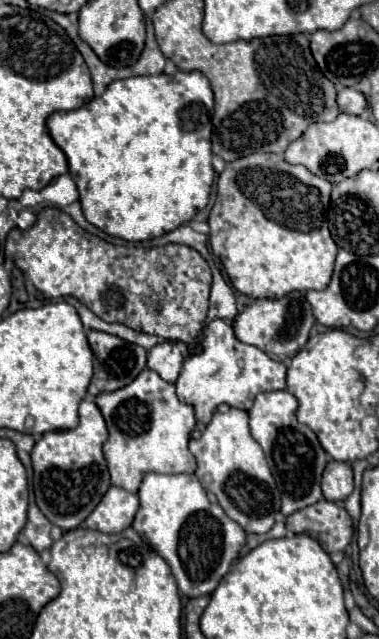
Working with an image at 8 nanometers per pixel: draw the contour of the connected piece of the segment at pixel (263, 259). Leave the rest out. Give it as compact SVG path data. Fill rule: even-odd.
M251 154L227 164L227 168L219 174L217 202L209 214L209 242L211 250L221 258L223 268L235 290L251 298L281 298L293 290L323 290L329 284L337 254L337 244L333 242L327 226L331 188L331 182L311 174L305 166L289 164L273 154ZM259 184L271 186L271 202L263 200L261 204L257 200ZM281 190L289 190L293 192L293 196L281 198Z

